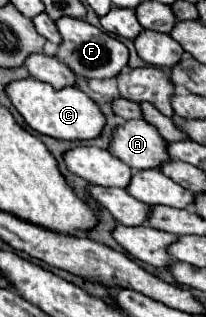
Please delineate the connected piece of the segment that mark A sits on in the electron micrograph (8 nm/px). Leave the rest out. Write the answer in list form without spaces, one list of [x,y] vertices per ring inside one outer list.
[[[128,121],[118,127],[114,131],[110,151],[136,171],[160,169],[172,159],[168,155],[168,143],[146,121]]]

